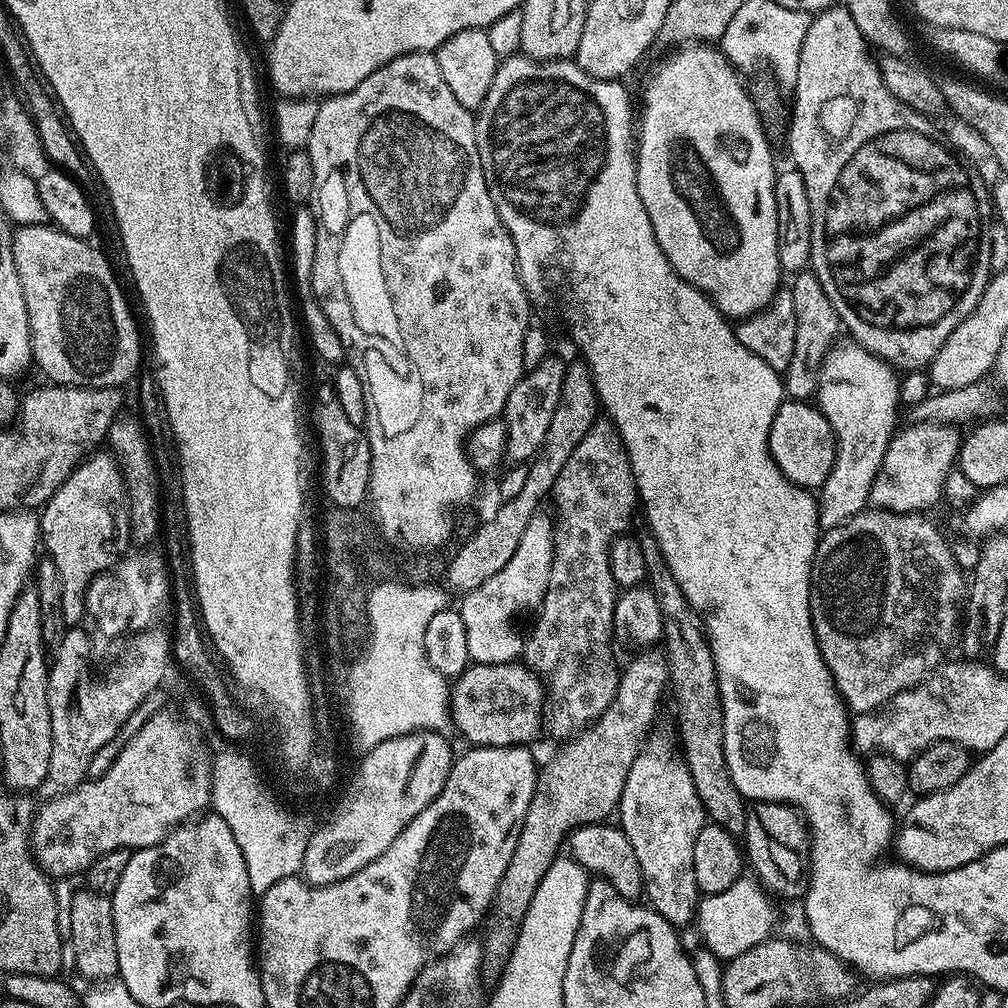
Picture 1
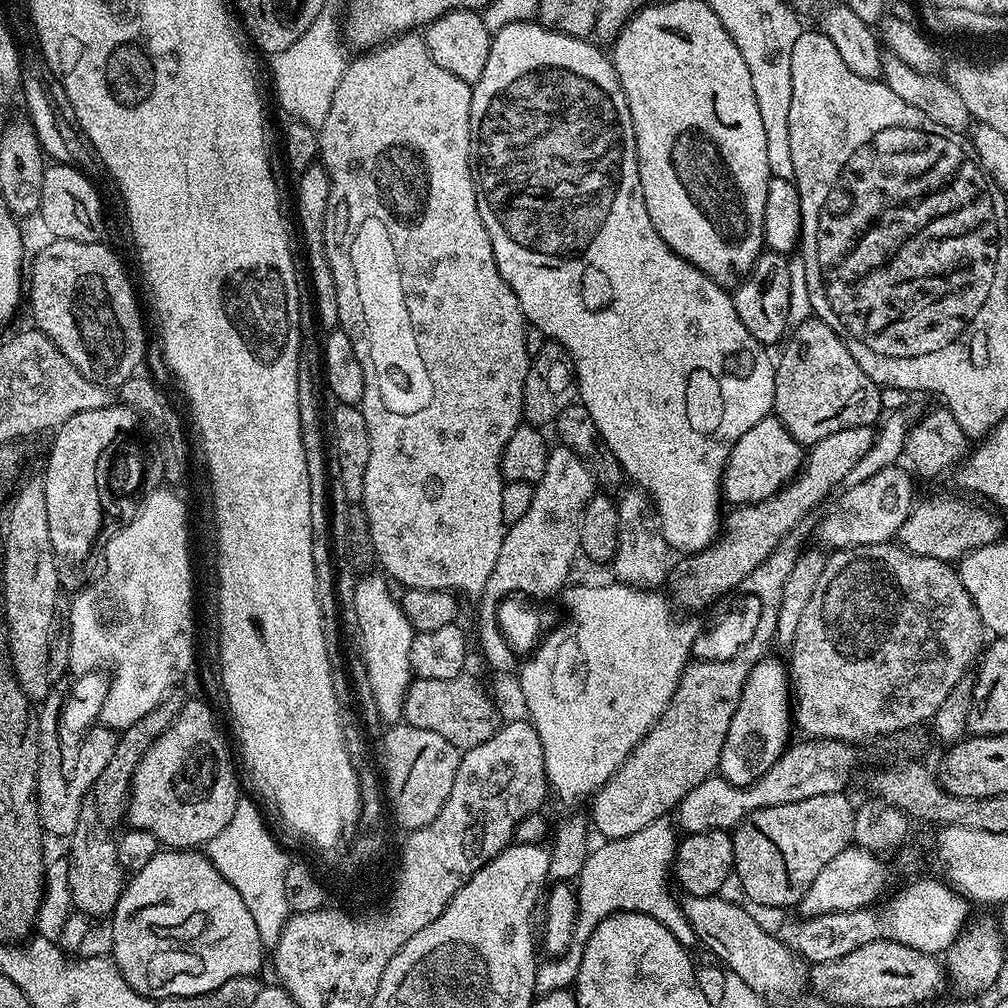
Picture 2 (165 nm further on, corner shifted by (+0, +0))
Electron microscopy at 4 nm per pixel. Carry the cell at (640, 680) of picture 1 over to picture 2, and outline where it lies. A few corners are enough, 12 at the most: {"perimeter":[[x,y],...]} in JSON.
{"perimeter":[[870,424],[811,445],[795,478],[741,504],[679,557],[666,592],[700,614],[735,593],[876,443]]}

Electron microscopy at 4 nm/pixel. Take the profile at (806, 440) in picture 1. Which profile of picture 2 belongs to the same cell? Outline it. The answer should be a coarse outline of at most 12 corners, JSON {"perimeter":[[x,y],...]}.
{"perimeter":[[769,414],[724,467],[723,499],[757,504],[795,478],[806,452]]}

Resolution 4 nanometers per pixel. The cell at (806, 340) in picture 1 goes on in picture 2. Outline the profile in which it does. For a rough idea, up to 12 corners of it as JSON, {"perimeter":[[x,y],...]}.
{"perimeter":[[815,318],[774,364],[801,446],[881,419],[881,385]]}

